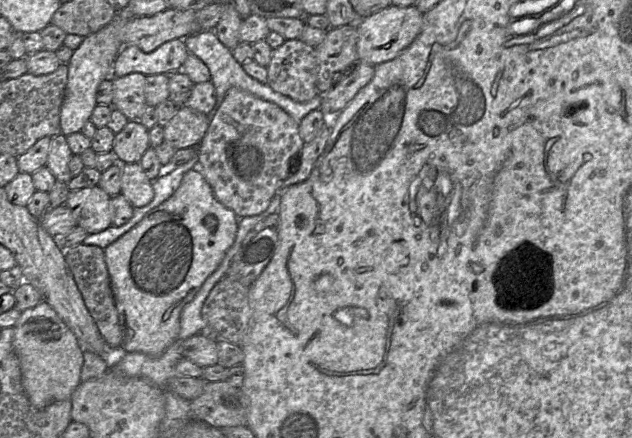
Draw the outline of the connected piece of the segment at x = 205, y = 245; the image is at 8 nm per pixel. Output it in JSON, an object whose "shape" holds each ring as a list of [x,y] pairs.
{"shape":[[[197,167],[185,173],[180,186],[172,194],[172,196],[170,196],[170,198],[162,202],[159,206],[150,210],[131,230],[104,248],[105,261],[111,281],[111,288],[114,295],[116,308],[123,322],[124,335],[120,347],[122,347],[125,353],[141,352],[150,357],[157,357],[162,354],[170,345],[172,345],[174,341],[179,339],[180,316],[184,306],[195,297],[205,280],[220,265],[225,253],[234,243],[238,230],[238,222],[239,218],[237,215],[216,199],[210,185],[206,182]]]}

